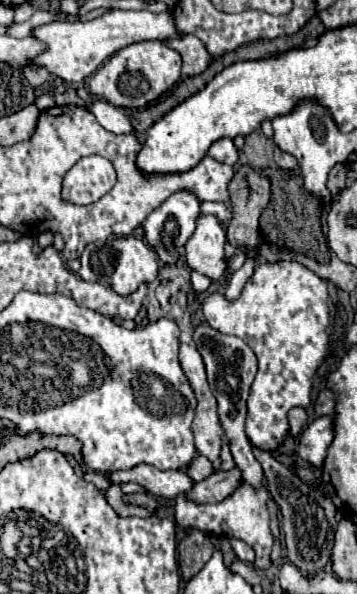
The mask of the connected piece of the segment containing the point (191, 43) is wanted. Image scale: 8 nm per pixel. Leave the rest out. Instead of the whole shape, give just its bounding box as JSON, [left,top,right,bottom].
[162,35,210,77]

